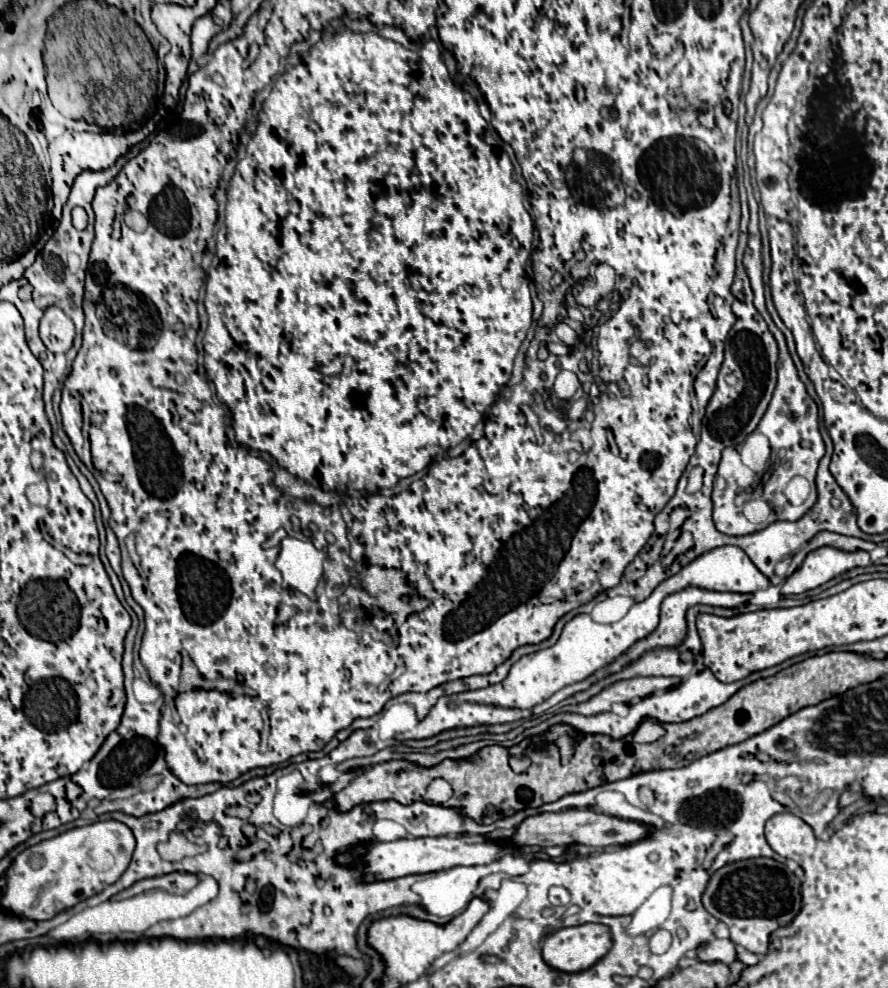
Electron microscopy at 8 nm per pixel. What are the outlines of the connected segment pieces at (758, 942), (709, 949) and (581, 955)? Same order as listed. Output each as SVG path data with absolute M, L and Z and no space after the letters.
M772 858L736 860L712 872L702 894L702 904L714 918L728 926L730 940L736 946L764 956L764 950L768 950L768 934L786 926L800 912L800 880Z
M712 938L696 948L696 958L700 962L724 962L730 964L736 960L736 946L730 940Z
M580 924L580 926L568 926L568 928L558 928L556 932L548 934L542 940L542 958L544 962L558 970L558 972L582 972L596 964L612 946L612 934L610 928L604 924Z

